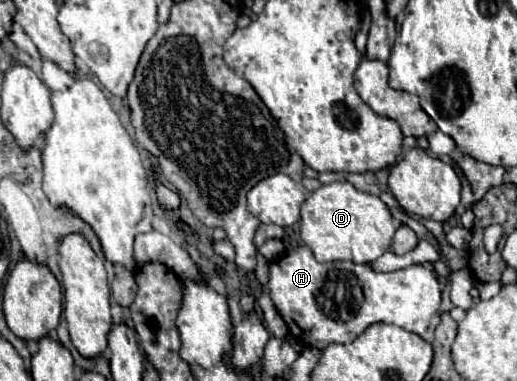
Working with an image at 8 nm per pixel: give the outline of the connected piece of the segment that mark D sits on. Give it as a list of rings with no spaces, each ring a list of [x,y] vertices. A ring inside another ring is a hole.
[[[349,181],[321,185],[301,205],[301,239],[317,261],[373,263],[389,249],[393,233],[389,207],[379,197],[355,189]]]

